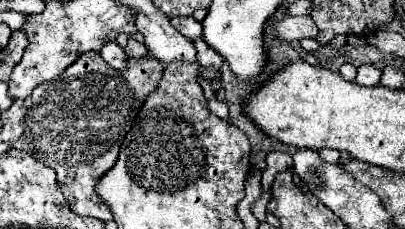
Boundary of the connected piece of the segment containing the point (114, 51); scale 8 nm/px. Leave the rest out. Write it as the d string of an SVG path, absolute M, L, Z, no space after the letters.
M116 40L106 42L106 44L102 46L102 50L100 50L100 56L104 58L104 62L108 62L110 66L114 66L116 70L120 70L120 68L126 64L126 54L124 54L124 50L118 46Z

